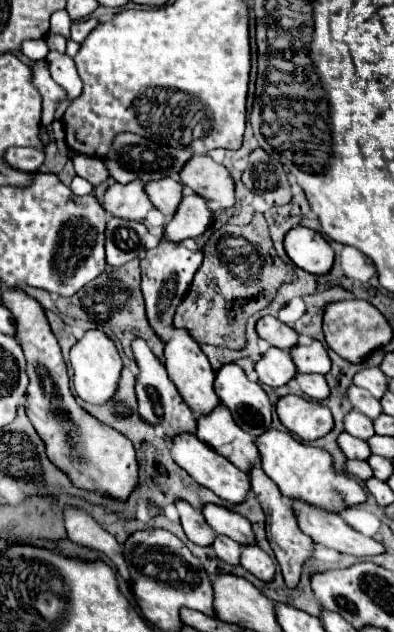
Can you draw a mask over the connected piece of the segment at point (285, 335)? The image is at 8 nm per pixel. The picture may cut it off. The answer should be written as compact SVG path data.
M274 316L260 318L256 324L256 330L258 330L258 336L262 340L266 340L268 344L272 344L280 350L290 350L298 344L298 334L290 326L276 320Z

